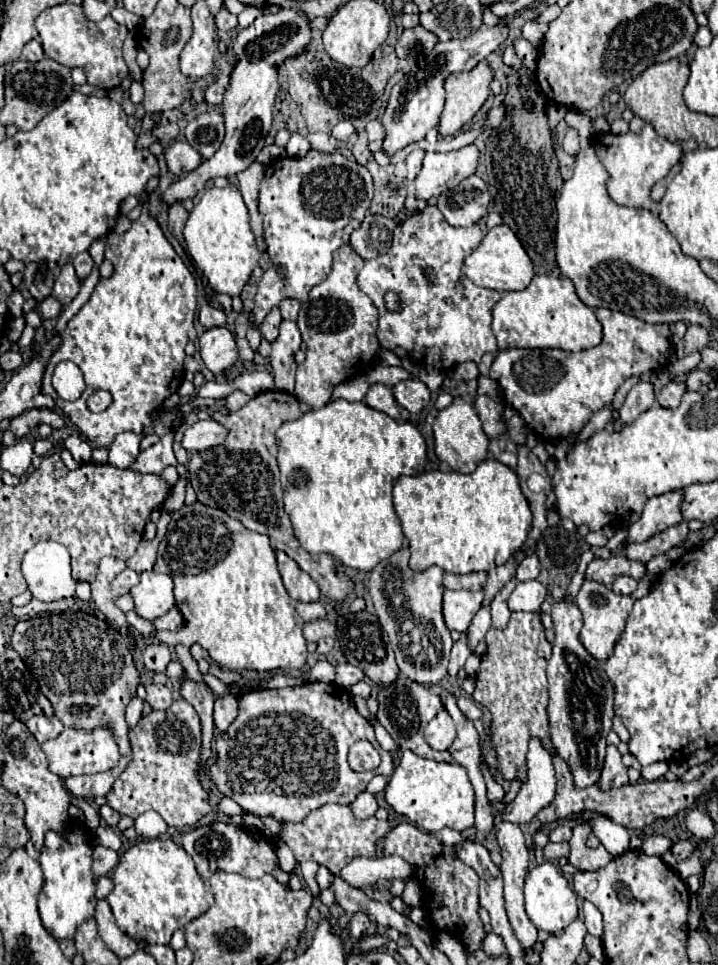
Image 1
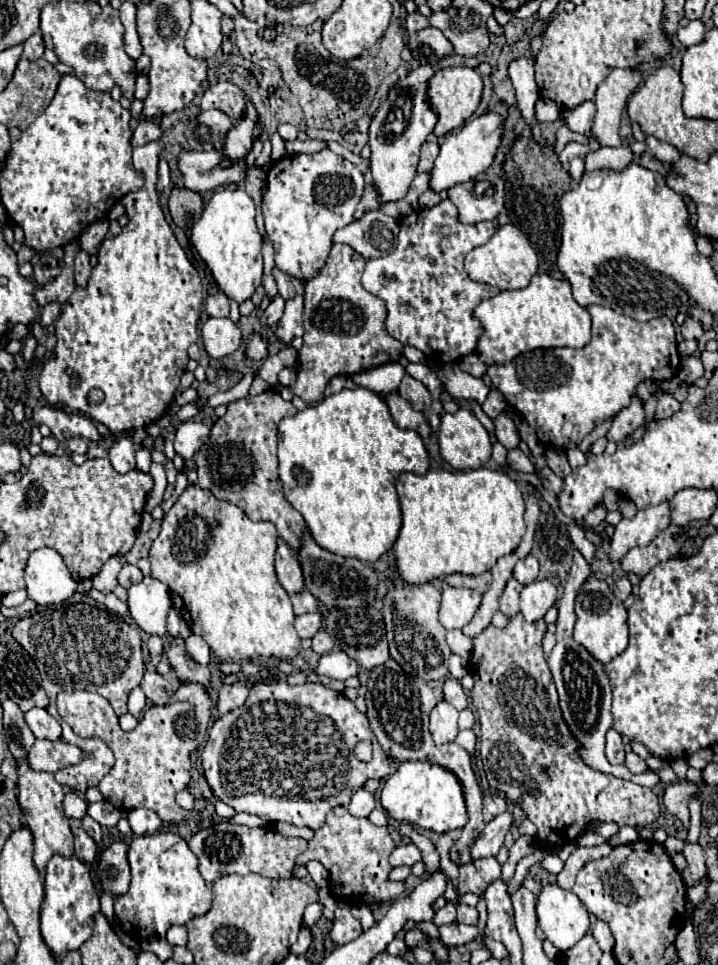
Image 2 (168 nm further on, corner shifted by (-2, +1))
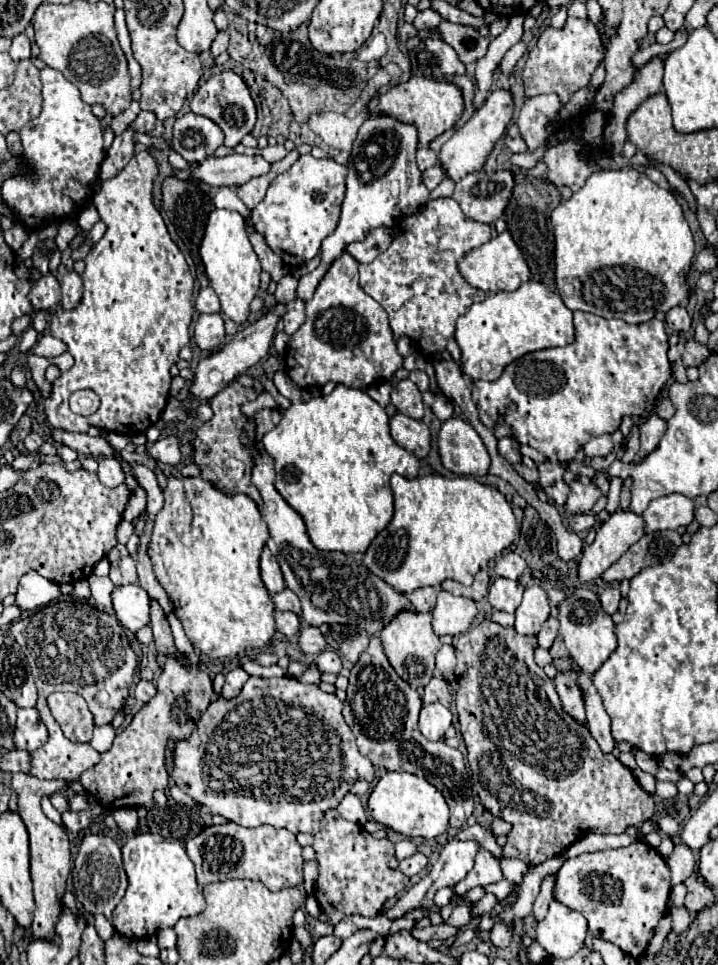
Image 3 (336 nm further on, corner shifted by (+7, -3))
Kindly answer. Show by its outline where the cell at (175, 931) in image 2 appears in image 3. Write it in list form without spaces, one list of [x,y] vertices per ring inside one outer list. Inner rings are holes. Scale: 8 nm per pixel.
[[[173,928],[159,930],[157,933],[159,949],[172,949],[176,948],[177,935]]]

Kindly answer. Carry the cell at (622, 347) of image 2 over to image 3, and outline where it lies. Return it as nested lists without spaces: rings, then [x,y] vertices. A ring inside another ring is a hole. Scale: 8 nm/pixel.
[[[575,312],[575,342],[565,348],[547,348],[521,356],[511,362],[503,374],[493,380],[473,382],[473,400],[479,408],[481,422],[493,428],[499,422],[499,414],[513,428],[517,442],[529,444],[531,448],[545,454],[549,460],[565,462],[575,458],[577,448],[587,444],[593,436],[609,434],[619,428],[623,416],[635,416],[645,410],[647,398],[659,394],[659,390],[671,378],[671,362],[667,358],[667,334],[661,320],[649,320],[631,326],[623,320],[605,320],[589,312]],[[509,404],[517,408],[511,412]]]

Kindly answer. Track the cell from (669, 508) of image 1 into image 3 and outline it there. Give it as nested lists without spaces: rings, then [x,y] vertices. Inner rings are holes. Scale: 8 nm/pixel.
[[[617,510],[615,514],[611,514],[611,518],[603,526],[599,526],[595,542],[583,550],[583,556],[579,560],[581,582],[593,582],[613,562],[617,562],[631,544],[635,544],[643,536],[643,516],[629,510]]]

